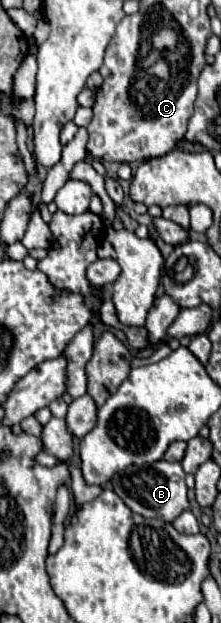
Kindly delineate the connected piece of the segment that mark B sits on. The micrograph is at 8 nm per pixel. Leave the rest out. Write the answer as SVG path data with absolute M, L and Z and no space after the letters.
M156 461L150 465L130 465L124 471L116 473L112 477L114 493L138 515L142 517L158 517L164 521L174 521L182 511L188 509L188 497L186 497L186 483L184 483L184 469L180 463L170 461Z

